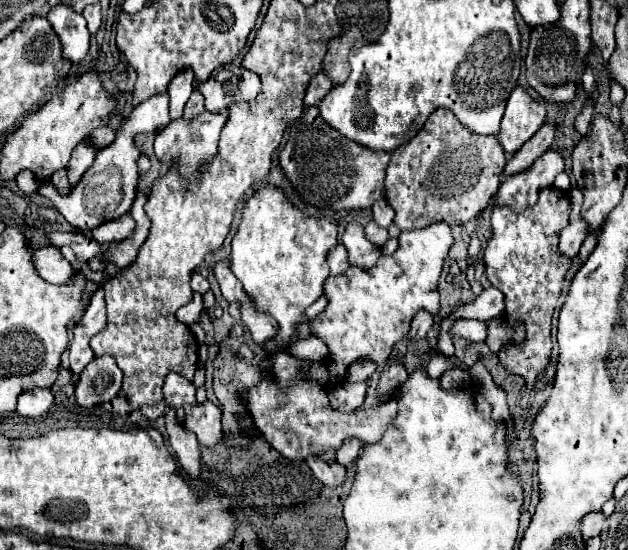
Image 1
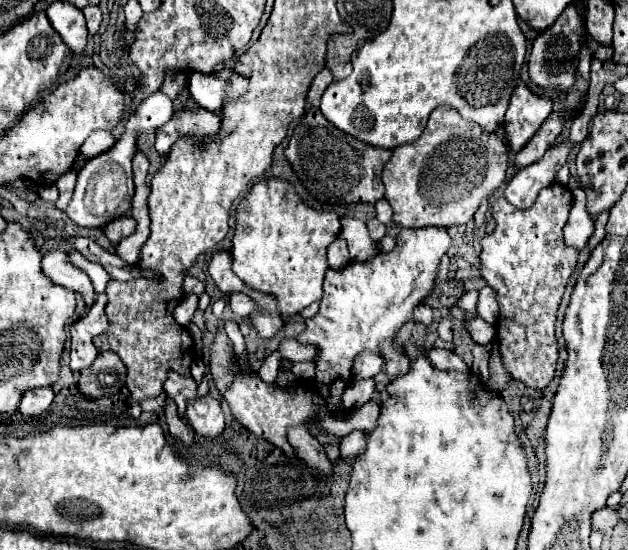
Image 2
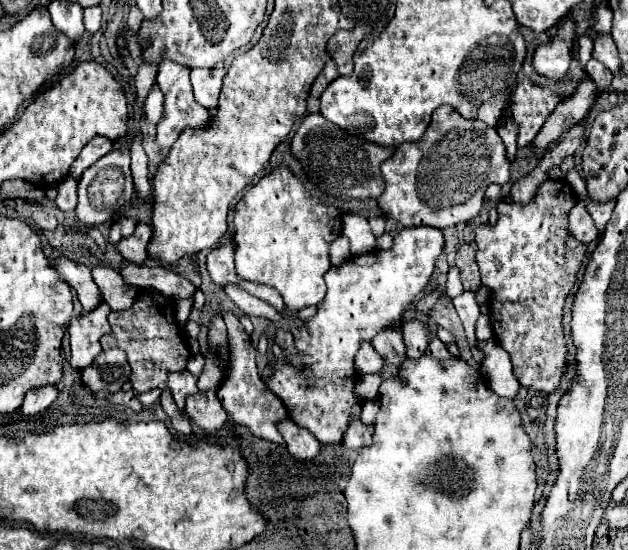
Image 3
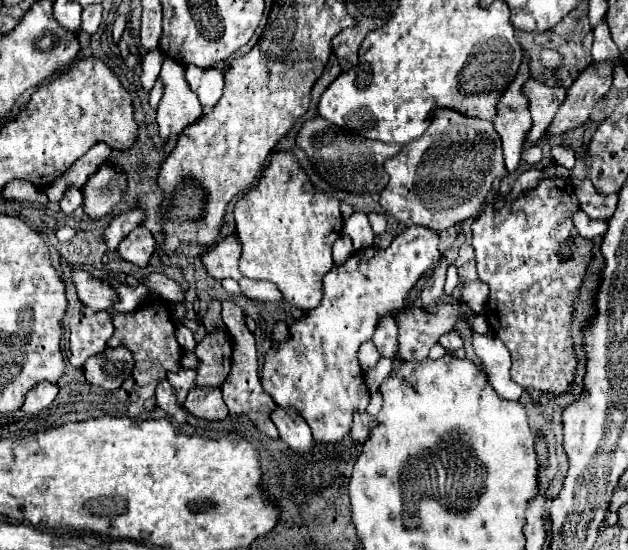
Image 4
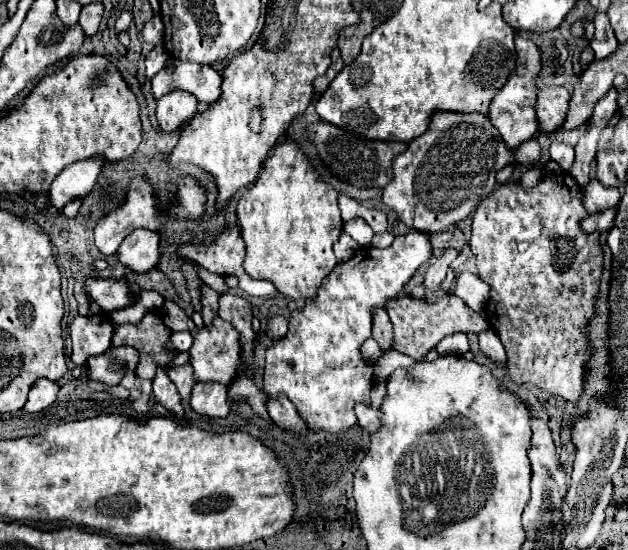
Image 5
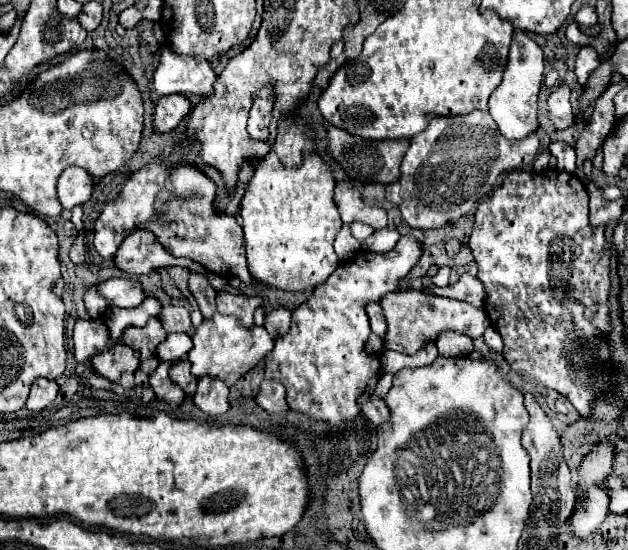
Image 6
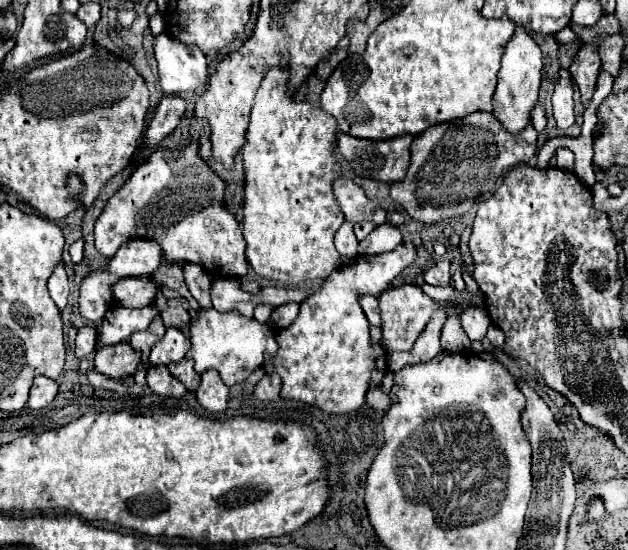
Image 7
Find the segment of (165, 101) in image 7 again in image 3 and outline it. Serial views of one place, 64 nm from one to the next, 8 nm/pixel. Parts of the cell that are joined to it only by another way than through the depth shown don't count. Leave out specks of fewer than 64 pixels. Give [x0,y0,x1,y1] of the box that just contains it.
[156,62,210,148]

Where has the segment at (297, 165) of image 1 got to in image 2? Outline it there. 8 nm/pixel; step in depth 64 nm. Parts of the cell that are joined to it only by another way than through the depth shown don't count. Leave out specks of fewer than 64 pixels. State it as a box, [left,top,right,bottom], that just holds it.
[284,108,392,204]

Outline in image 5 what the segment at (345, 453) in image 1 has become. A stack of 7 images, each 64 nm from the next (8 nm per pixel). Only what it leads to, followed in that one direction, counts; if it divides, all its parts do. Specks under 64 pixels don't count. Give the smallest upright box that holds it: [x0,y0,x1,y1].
[356,404,380,432]

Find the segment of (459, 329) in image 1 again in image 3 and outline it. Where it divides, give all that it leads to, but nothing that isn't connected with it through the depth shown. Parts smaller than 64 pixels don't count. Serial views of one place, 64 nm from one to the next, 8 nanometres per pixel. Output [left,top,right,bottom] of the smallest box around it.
[475,316,494,342]

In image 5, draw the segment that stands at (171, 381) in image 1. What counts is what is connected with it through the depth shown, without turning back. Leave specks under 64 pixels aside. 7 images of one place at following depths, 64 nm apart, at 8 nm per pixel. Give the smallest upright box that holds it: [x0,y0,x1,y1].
[168,366,194,402]

